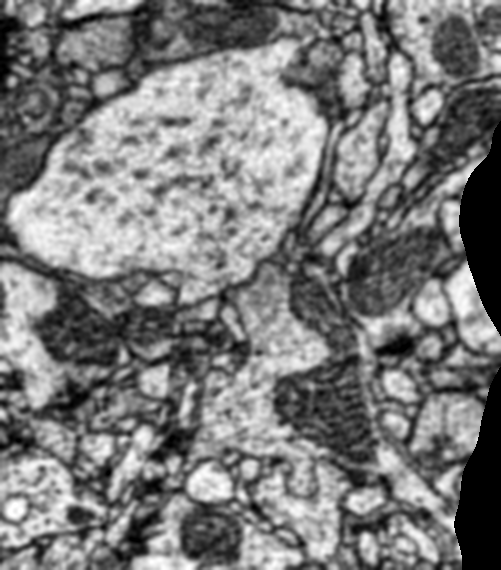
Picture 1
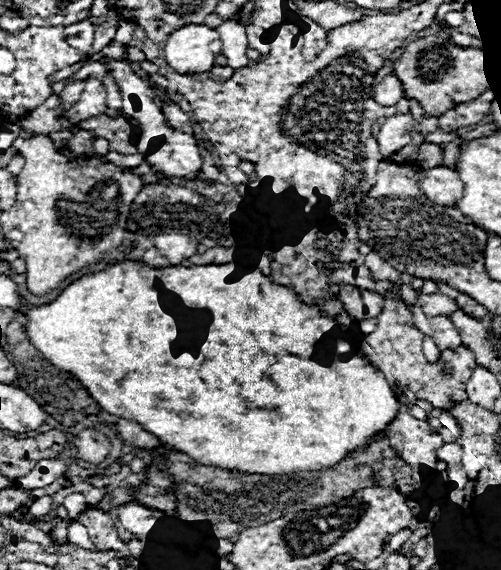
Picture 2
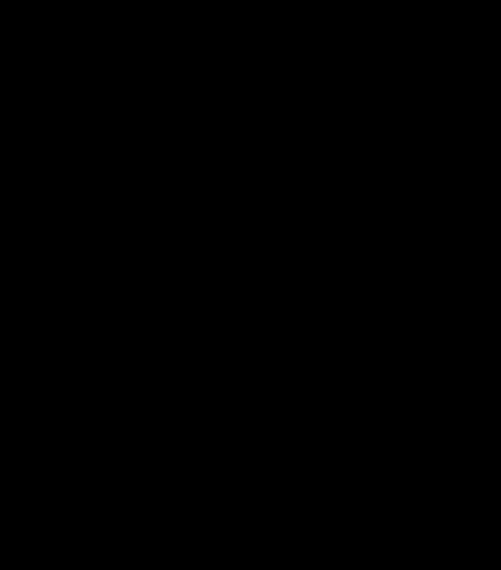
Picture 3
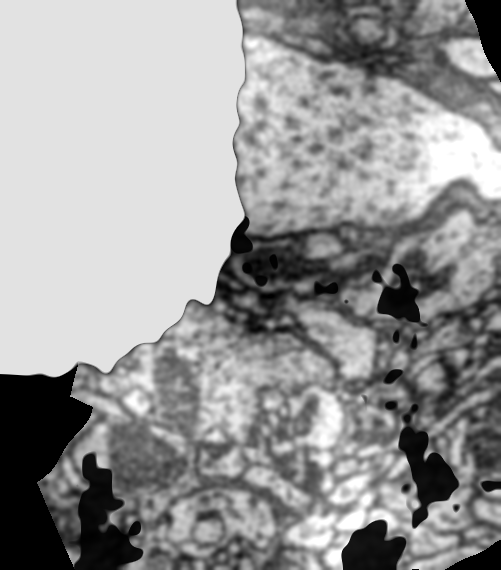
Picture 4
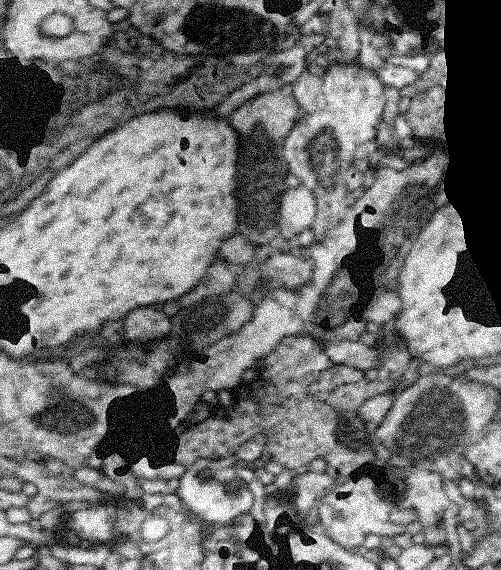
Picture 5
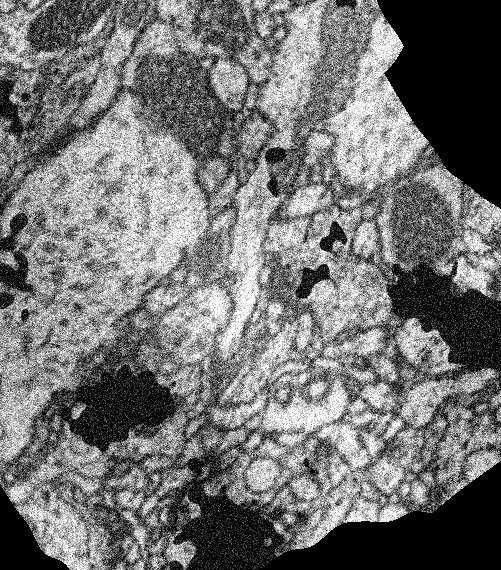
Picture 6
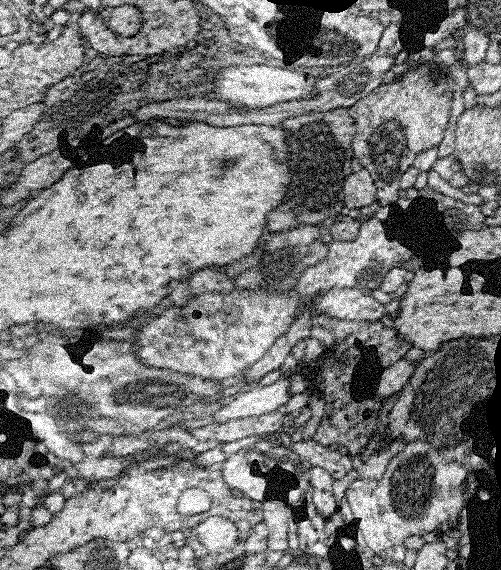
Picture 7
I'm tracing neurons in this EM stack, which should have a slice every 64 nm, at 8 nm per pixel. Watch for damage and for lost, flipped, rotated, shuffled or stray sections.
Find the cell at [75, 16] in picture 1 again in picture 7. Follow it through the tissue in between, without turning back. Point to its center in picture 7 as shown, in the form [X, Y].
[24, 118]

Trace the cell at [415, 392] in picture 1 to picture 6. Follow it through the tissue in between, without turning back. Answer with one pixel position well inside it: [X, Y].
[311, 200]

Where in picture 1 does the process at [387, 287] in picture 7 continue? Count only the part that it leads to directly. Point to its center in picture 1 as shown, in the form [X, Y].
[429, 305]

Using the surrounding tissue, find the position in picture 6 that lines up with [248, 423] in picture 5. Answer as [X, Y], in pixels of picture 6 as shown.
[287, 318]

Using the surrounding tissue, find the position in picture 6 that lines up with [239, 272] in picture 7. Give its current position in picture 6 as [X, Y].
[184, 269]

